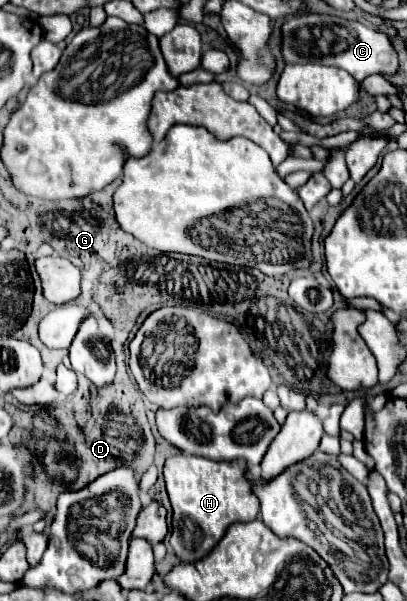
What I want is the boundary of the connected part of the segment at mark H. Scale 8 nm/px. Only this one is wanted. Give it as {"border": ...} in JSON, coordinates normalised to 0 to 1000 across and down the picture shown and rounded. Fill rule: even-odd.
{"border":[[[437,755],[428,762],[413,762],[403,772],[403,799],[408,799],[408,815],[423,835],[423,892],[418,892],[418,908],[432,922],[432,928],[447,938],[482,935],[501,928],[550,892],[555,879],[575,869],[609,869],[634,859],[634,829],[619,819],[614,802],[600,792],[604,772],[600,765],[570,765],[570,769],[531,769],[516,762],[491,762],[491,759],[462,759],[462,755]]]}

